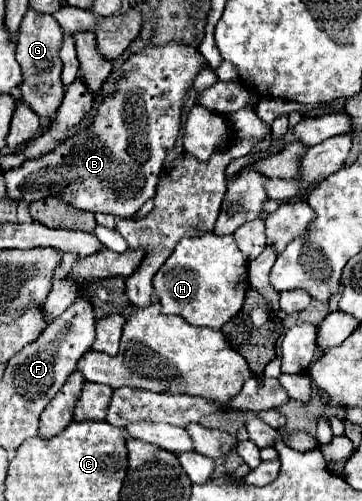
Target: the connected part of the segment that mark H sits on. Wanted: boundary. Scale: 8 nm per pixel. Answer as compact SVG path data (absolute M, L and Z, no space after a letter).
M207 232L197 238L183 238L155 274L153 288L155 294L159 294L163 314L177 314L191 326L221 328L243 306L249 288L247 258L237 248L233 234L217 236Z

